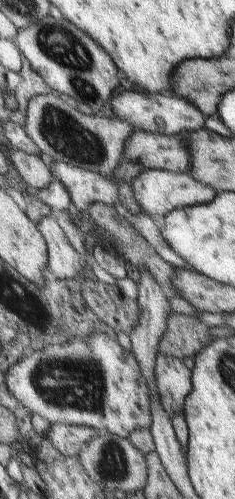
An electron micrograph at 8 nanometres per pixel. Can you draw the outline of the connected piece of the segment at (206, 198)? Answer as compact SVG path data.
M145 169L140 172L132 183L135 199L145 214L151 216L167 216L178 208L213 202L217 192L213 187L199 182L190 172L174 173L155 169Z

